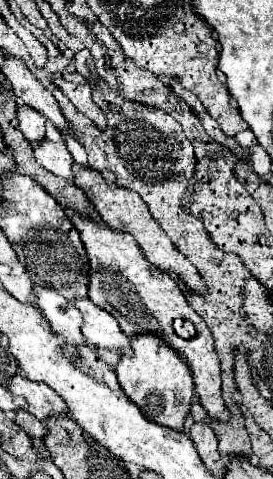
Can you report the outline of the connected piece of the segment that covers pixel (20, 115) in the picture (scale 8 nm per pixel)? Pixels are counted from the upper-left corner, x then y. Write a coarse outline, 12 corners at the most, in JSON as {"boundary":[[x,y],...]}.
{"boundary":[[17,109],[19,129],[31,147],[45,139],[45,117],[29,109]]}

